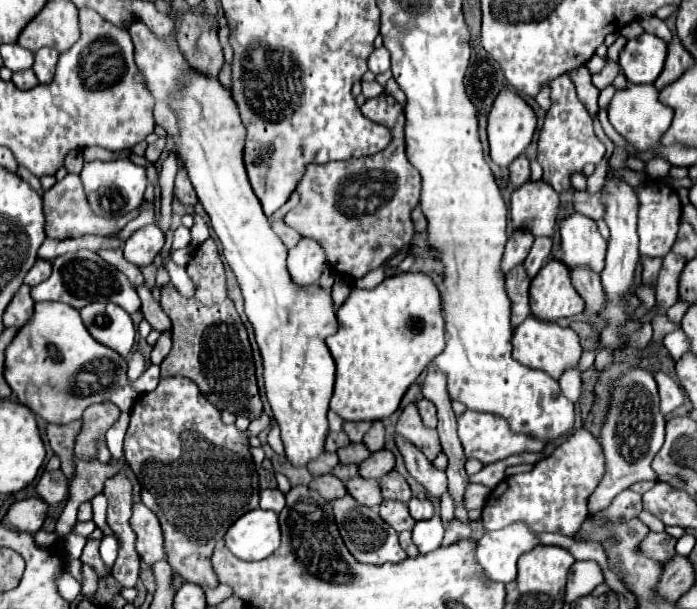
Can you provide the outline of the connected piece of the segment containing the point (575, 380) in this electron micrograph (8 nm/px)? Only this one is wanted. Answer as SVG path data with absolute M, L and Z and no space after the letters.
M576 368L568 370L568 372L558 380L558 384L560 384L562 394L564 394L570 402L576 404L578 398L580 398L580 392L582 392L582 380L580 380L580 374L576 372Z

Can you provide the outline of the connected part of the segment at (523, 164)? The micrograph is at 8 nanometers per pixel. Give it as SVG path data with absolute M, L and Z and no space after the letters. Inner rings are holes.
M524 154L518 156L516 162L512 162L508 170L510 170L510 180L512 180L512 184L516 188L530 180L530 162L528 162L528 158Z

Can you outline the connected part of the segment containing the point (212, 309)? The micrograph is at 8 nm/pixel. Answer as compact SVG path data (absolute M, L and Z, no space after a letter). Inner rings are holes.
M212 238L194 250L186 272L196 288L192 298L184 298L172 284L162 288L160 306L172 320L174 342L170 354L160 364L162 376L186 376L198 384L204 398L220 412L230 410L236 416L250 416L254 420L262 414L262 400L256 384L252 348L234 302L226 294L224 264Z

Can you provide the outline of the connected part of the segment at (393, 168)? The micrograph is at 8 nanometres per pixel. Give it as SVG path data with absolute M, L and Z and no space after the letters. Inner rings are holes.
M380 94L376 98L366 100L366 104L360 108L364 116L368 116L376 124L384 124L392 132L390 144L372 154L342 162L326 162L326 164L310 164L306 168L304 178L298 184L300 192L300 204L286 214L286 224L298 230L302 236L312 238L320 242L320 246L326 252L326 258L330 266L346 274L354 280L362 278L370 270L382 266L390 256L398 254L414 236L414 226L410 220L412 208L418 204L420 198L420 174L418 170L408 162L406 158L406 146L404 146L404 108L400 102L396 102L390 94Z

